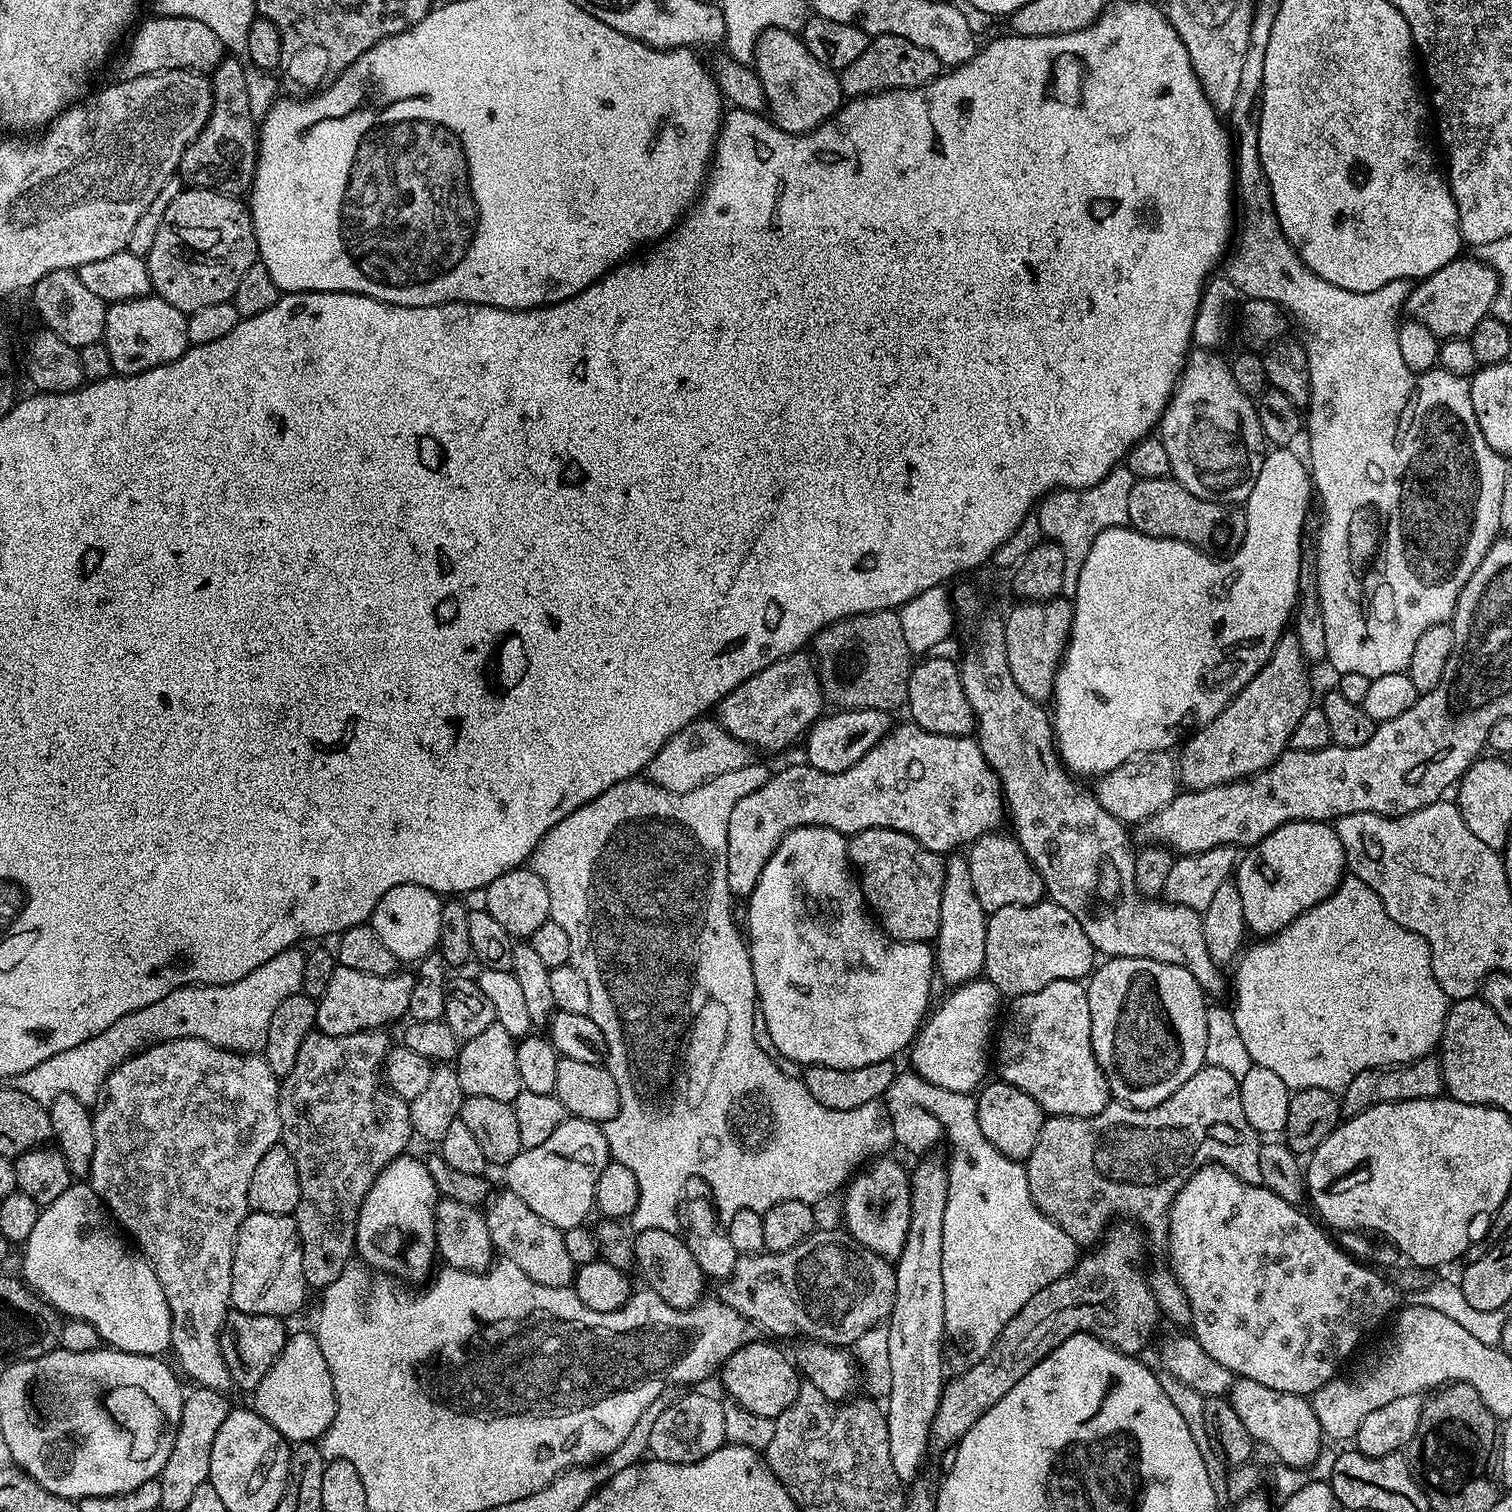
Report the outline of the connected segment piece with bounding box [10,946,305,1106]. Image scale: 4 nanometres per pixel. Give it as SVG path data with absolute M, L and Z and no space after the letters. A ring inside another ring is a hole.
M293 946L274 954L274 958L262 962L258 970L233 984L205 984L174 990L166 994L166 998L126 1014L126 1018L118 1018L118 1022L102 1030L102 1034L78 1046L70 1046L70 1050L62 1050L46 1058L46 1062L38 1062L38 1066L20 1076L11 1077L11 1087L45 1106L52 1105L54 1098L67 1092L92 1106L101 1099L105 1080L122 1061L161 1040L198 1038L219 1048L229 1048L232 1052L263 1053L274 1010L278 1010L278 1005L286 1002L286 998L300 992L305 957L300 950Z

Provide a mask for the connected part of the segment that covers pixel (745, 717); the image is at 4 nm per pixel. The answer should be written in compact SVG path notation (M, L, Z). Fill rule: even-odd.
M801 650L766 666L766 670L758 670L758 674L746 678L746 682L742 682L742 686L738 686L733 692L726 694L726 698L721 700L718 705L718 719L720 725L730 734L734 734L734 738L738 738L742 743L756 750L765 748L768 752L776 752L779 748L794 743L799 736L801 739L808 729L820 719L825 708L826 701L820 685L820 676L816 673L816 661L807 651Z

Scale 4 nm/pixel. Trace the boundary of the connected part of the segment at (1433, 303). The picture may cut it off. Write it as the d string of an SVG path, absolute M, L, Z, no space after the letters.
M1457 258L1442 266L1433 276L1423 277L1413 287L1408 299L1403 302L1402 308L1408 311L1407 315L1426 326L1441 341L1468 338L1482 320L1492 311L1492 303L1499 290L1499 279L1491 266L1477 258Z

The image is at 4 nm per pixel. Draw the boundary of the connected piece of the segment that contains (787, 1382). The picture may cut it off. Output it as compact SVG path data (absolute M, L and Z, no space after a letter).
M760 1338L744 1344L730 1358L726 1358L718 1369L720 1384L729 1392L731 1403L741 1404L754 1414L766 1414L778 1417L798 1398L802 1377L793 1361L784 1357L780 1348L772 1344L763 1344Z

